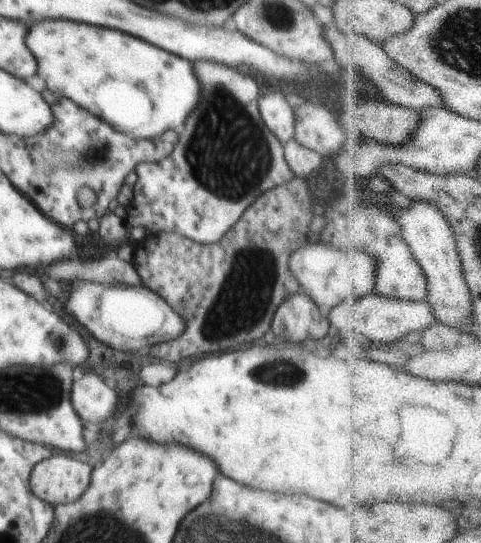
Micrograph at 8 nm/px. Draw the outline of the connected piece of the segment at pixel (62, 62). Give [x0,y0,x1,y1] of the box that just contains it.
[25,19,201,140]

